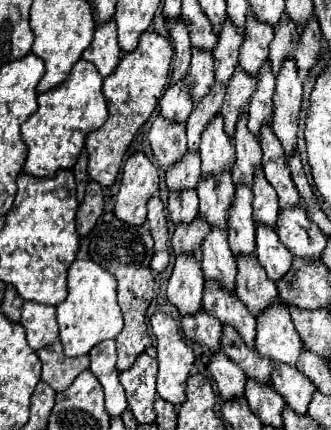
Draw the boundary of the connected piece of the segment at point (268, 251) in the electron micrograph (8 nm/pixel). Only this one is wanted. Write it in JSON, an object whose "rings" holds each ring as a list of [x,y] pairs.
{"rings":[[[258,225],[256,229],[256,255],[258,255],[258,263],[266,269],[268,277],[276,283],[292,267],[292,255],[288,255],[288,249],[280,243],[276,231],[264,225]]]}

